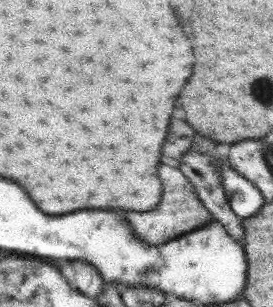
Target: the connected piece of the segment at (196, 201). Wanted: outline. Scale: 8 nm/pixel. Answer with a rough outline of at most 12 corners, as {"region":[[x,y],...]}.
{"region":[[160,165],[156,211],[126,213],[134,234],[165,244],[213,220],[181,171]]}

